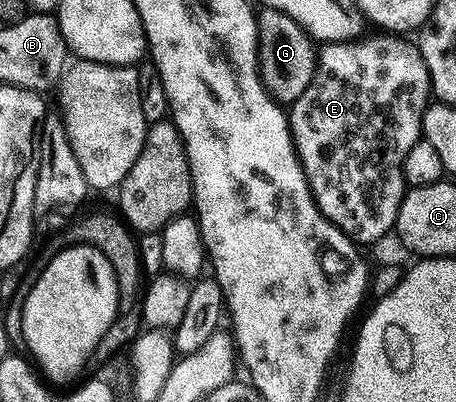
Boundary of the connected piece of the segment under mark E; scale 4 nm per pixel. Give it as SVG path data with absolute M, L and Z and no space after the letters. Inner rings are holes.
M399 33L375 34L379 35L371 35L368 39L351 37L338 43L322 44L317 51L315 75L312 76L311 83L305 89L305 93L301 93L301 97L297 97L297 101L290 104L289 107L291 140L295 142L295 153L299 157L299 164L303 166L303 172L307 175L307 183L311 186L311 195L319 206L319 212L359 245L364 245L363 243L378 244L395 226L397 213L401 209L401 201L408 190L407 178L403 175L403 162L409 157L409 151L413 149L413 145L417 145L417 141L423 134L423 114L426 113L429 100L433 95L429 69L425 65L418 46L412 40L411 43L407 40L410 38Z

